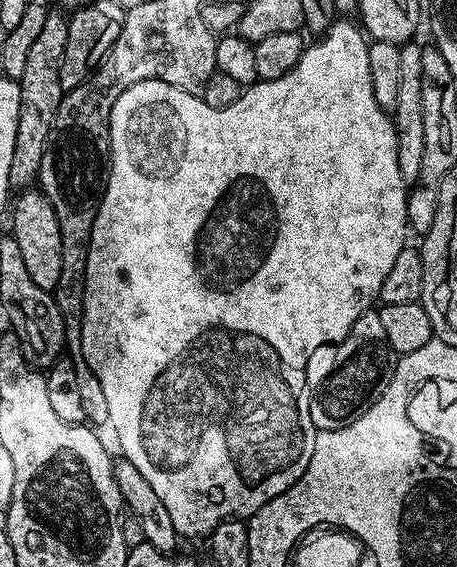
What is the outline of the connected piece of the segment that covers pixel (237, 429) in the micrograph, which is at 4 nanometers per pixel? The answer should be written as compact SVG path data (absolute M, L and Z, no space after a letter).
M338 18L324 36L316 41L310 42L305 48L303 57L283 77L274 79L263 79L253 84L251 87L242 90L239 101L235 105L227 105L227 109L211 109L211 105L205 103L201 95L192 95L187 93L181 87L167 85L167 81L139 81L139 85L131 85L115 101L111 109L109 118L109 161L107 164L107 178L105 180L105 192L101 198L101 204L95 217L95 225L91 229L89 238L89 256L85 266L85 305L81 316L81 352L87 361L87 365L99 377L99 385L103 385L103 393L107 397L107 413L109 414L108 426L113 427L117 434L117 439L121 442L120 454L139 473L143 473L143 481L148 481L151 489L155 489L159 501L163 501L163 509L171 517L171 522L175 525L178 536L193 539L196 535L208 537L213 534L215 528L224 521L224 519L248 520L250 515L254 515L267 501L279 497L295 481L303 477L307 465L311 461L311 453L315 449L315 437L317 436L317 427L307 417L309 409L309 393L305 389L305 355L313 351L321 343L321 339L333 339L340 341L344 339L345 332L355 325L355 321L365 311L374 306L375 300L380 296L383 277L391 270L391 265L395 265L395 257L407 246L407 184L399 173L399 157L397 156L397 131L393 127L393 120L390 112L385 111L375 101L375 89L371 89L371 64L367 61L369 52L369 43L364 30L356 22L348 23L348 18Z

